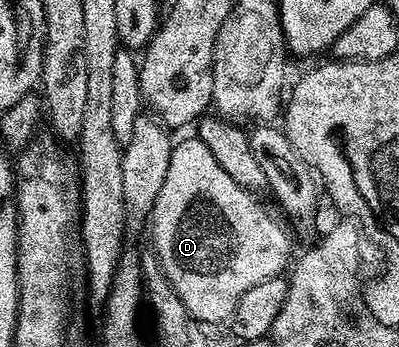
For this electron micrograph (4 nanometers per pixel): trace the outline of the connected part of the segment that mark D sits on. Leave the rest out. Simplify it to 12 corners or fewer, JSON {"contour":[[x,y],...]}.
{"contour":[[174,147],[154,245],[202,325],[290,267],[284,226],[207,150]]}

